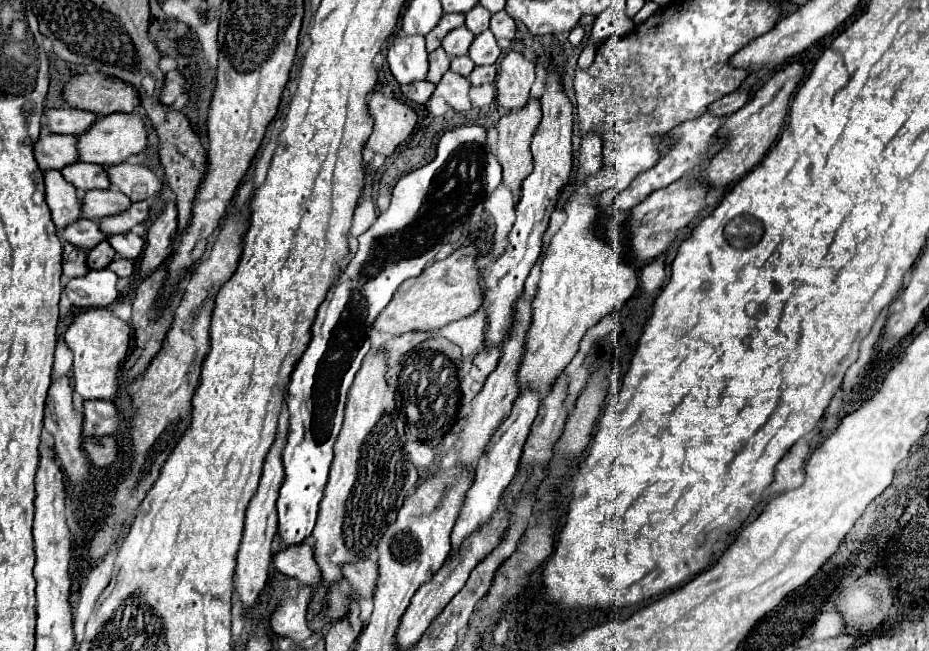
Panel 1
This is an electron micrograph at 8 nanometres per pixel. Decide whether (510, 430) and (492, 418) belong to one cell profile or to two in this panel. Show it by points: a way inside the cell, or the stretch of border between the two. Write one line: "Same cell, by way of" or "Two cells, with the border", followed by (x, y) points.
Two cells, with the border (474, 468), (477, 466), (482, 454), (484, 454), (492, 434), (510, 415), (520, 390)

